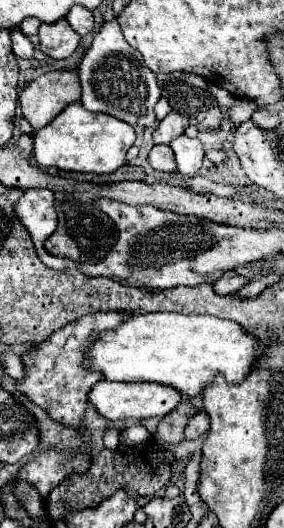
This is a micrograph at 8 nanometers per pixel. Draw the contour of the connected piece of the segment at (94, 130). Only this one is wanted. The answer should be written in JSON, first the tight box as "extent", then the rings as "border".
{"extent":[34,103,136,173],"border":[[[70,103],[46,127],[34,133],[34,159],[42,167],[80,173],[114,173],[126,163],[126,151],[134,145],[136,131],[106,113],[90,113],[82,103]]]}

